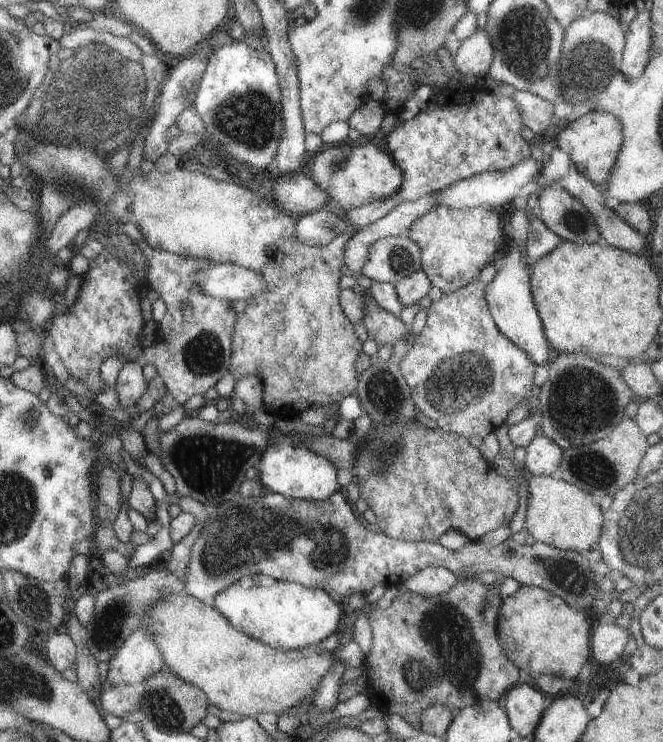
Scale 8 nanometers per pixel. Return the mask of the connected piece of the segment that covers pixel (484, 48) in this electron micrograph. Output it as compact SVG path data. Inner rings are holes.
M477 29L471 36L461 41L452 59L455 70L460 75L479 78L487 76L491 58L493 46L489 42L489 34L485 34L485 30Z

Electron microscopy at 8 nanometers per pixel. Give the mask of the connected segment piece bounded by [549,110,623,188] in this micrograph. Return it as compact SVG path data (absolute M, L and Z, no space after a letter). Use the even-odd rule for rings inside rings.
M593 110L569 124L556 126L549 137L553 137L556 148L567 155L581 176L585 176L593 186L605 186L623 143L621 124L613 116Z

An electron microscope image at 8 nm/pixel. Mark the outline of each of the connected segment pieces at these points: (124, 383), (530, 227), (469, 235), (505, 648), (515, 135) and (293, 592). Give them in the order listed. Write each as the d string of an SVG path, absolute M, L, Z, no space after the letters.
M127 361L117 374L113 390L117 394L117 402L122 408L134 406L143 394L147 384L142 374L141 361Z
M535 214L532 216L531 222L527 224L526 229L525 254L531 260L539 260L541 256L549 254L553 248L557 248L563 242L563 238L550 232Z
M435 206L419 216L410 226L407 235L419 248L420 271L407 274L394 285L394 292L402 307L417 303L429 288L435 287L441 294L455 290L478 280L481 270L495 263L509 240L501 230L505 219L483 207L447 208Z
M520 585L515 592L501 599L496 620L496 635L502 653L519 669L525 668L532 676L559 675L561 678L575 682L583 670L587 672L587 658L590 650L589 622L580 610L565 604L558 596L537 587Z
M483 88L443 89L440 93L434 94L419 114L407 122L396 124L394 130L385 136L385 148L391 154L397 168L401 170L403 182L401 182L399 190L395 194L391 194L389 198L369 202L362 206L353 206L347 210L343 209L337 214L347 225L351 222L356 228L363 228L388 214L401 202L415 201L415 198L419 198L421 194L429 194L433 190L443 189L479 173L507 170L513 164L517 164L521 158L527 158L530 154L528 143L521 138L522 126L521 116L510 97Z
M275 581L268 587L242 588L238 582L226 586L211 602L212 607L240 633L276 649L300 649L317 645L323 638L336 632L342 609L324 590L304 587L293 581Z

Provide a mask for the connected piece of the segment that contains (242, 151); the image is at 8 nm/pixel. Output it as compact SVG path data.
M235 40L213 50L213 54L209 54L205 72L199 78L189 107L203 122L202 134L213 144L217 142L219 146L223 146L225 152L239 164L247 164L257 172L271 164L279 146L283 122L281 122L281 88L277 82L275 64L265 49L250 48L247 44Z

